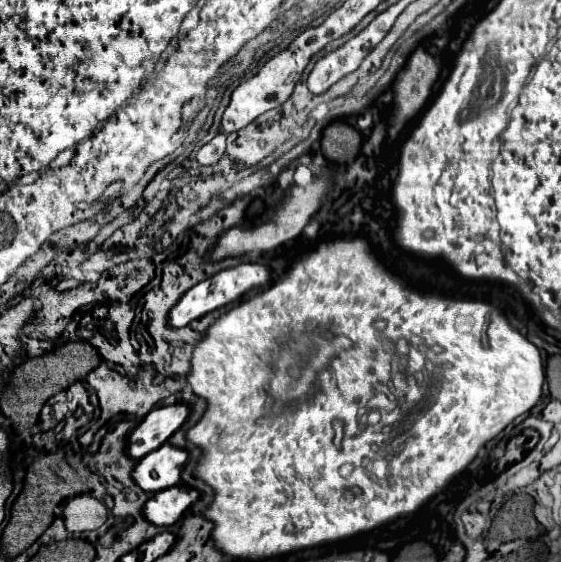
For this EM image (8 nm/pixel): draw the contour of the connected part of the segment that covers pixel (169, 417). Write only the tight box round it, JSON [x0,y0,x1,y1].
[128,402,192,460]

